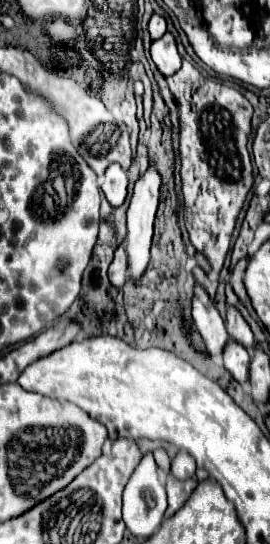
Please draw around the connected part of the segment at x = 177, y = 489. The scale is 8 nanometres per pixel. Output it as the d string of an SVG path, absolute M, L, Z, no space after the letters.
M172 474L166 476L166 492L168 492L168 508L166 508L166 518L170 518L182 504L188 500L190 492L196 488L196 480L174 480Z

